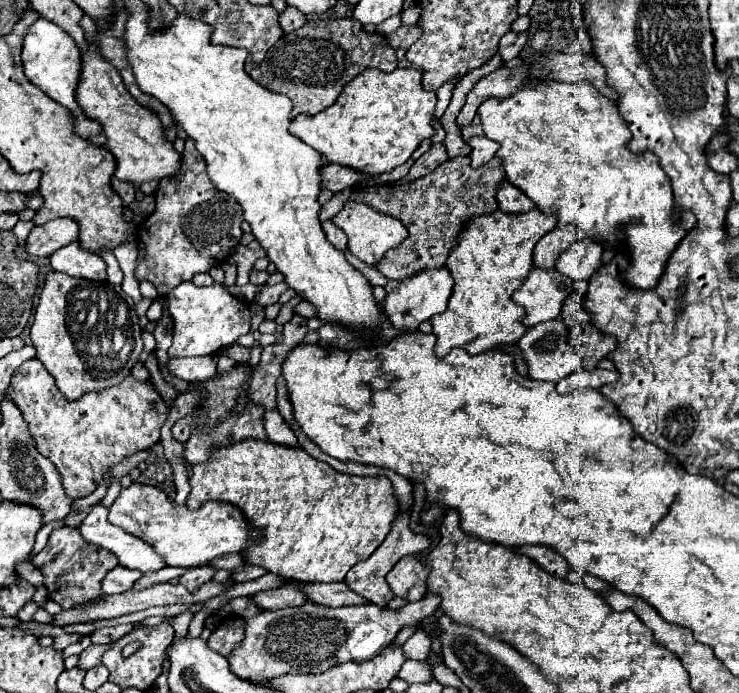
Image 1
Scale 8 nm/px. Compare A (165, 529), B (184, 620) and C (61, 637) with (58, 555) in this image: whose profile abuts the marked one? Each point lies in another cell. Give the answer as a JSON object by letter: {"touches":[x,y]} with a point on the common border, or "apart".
{"A":"apart","B":"apart","C":"apart"}

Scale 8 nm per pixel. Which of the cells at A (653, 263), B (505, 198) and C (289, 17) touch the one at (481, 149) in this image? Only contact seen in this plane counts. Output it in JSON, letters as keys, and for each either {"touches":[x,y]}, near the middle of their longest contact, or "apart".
{"A":{"touches":[493,141]},"B":"apart","C":"apart"}

